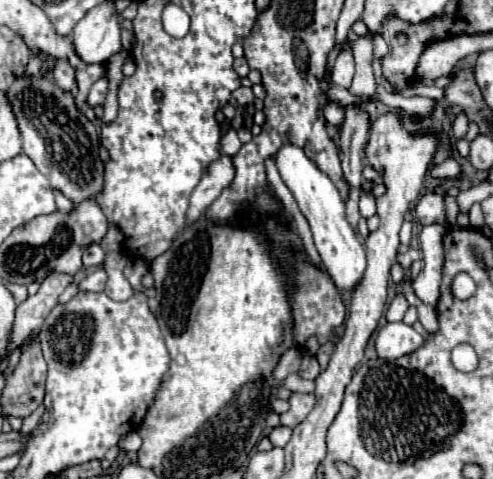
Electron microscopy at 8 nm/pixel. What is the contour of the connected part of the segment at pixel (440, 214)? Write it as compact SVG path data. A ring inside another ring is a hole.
M428 193L424 195L416 207L414 207L414 215L418 217L418 221L422 225L446 225L446 199L444 195L438 193Z

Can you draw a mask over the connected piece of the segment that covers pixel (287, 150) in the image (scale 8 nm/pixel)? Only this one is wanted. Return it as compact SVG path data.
M290 143L282 145L278 149L278 153L274 155L274 161L276 161L276 167L280 171L282 181L286 183L286 187L294 195L302 215L310 223L314 243L316 243L316 249L322 257L324 269L334 279L336 287L352 291L358 285L358 281L362 279L362 273L366 269L366 255L364 255L364 245L360 243L354 229L346 221L346 207L344 207L344 199L338 193L338 187L296 145L290 145Z

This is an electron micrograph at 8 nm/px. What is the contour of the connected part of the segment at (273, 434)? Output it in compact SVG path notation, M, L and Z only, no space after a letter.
M280 425L280 427L274 427L274 429L270 431L268 439L272 441L272 445L284 447L284 445L290 441L290 435L292 435L292 429L290 429L290 427L284 427L284 425Z

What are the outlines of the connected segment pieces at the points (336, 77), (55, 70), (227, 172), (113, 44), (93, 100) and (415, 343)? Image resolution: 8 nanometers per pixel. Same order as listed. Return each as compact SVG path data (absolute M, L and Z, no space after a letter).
M344 49L336 59L336 65L330 73L330 81L334 85L342 85L348 89L352 85L352 77L354 77L354 57L348 49Z
M54 59L54 65L52 65L50 73L52 73L58 87L62 87L66 91L72 89L72 85L74 85L74 69L72 69L72 65L68 61Z
M222 155L204 173L202 181L198 183L198 189L194 189L192 199L190 199L190 207L188 207L188 223L196 221L200 215L204 215L206 209L212 205L212 201L232 183L232 179L234 179L232 157Z
M102 3L74 27L72 45L82 61L106 63L120 47L120 25L114 11L114 3Z
M100 77L92 87L90 87L90 93L88 93L88 103L90 107L96 107L96 105L102 105L104 99L106 99L106 93L108 93L108 77Z
M386 323L378 329L376 337L376 355L382 359L396 359L412 353L424 343L424 337L418 335L412 327L404 323Z

